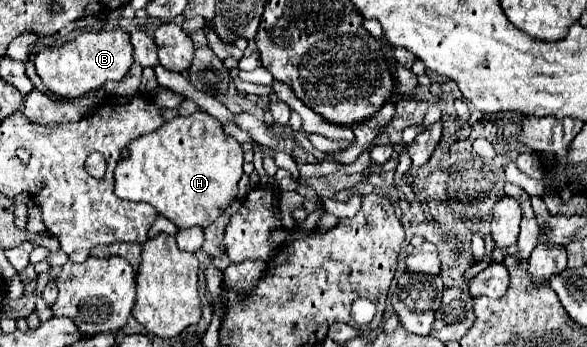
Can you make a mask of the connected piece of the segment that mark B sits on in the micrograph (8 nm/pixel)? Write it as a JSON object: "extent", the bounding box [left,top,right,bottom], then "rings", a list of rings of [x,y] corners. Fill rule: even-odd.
{"extent":[34,29,132,97],"rings":[[[124,29],[84,31],[64,45],[46,45],[34,57],[34,67],[44,87],[60,97],[80,97],[106,81],[120,81],[132,65],[132,43]]]}

